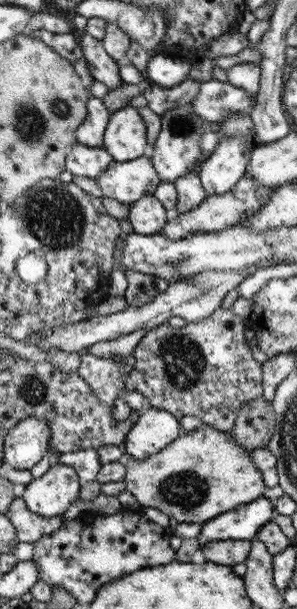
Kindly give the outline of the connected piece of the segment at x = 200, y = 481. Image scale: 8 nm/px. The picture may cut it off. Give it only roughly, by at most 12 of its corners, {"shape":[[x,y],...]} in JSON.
{"shape":[[204,425],[136,460],[126,491],[179,523],[264,492],[231,431]]}

